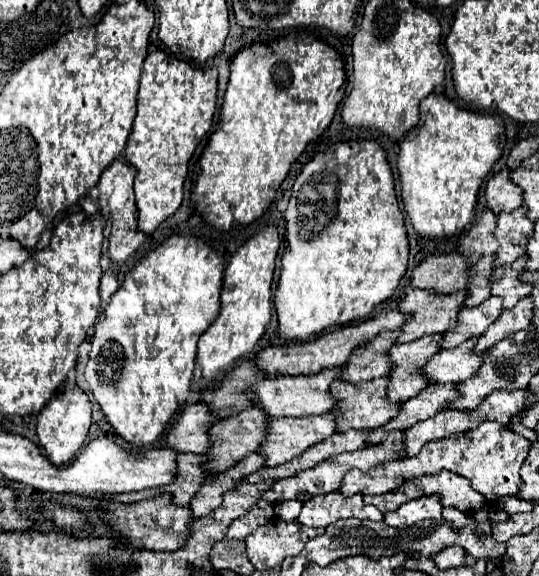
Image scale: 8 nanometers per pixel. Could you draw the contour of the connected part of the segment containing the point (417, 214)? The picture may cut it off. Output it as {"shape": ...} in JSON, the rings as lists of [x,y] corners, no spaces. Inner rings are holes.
{"shape":[[[429,94],[421,104],[419,124],[407,134],[401,142],[401,152],[397,158],[397,170],[401,180],[401,198],[405,212],[411,220],[415,232],[429,242],[439,242],[445,238],[453,238],[465,230],[475,220],[477,194],[491,166],[499,160],[505,148],[505,126],[503,120],[495,114],[459,110],[445,96]]]}

